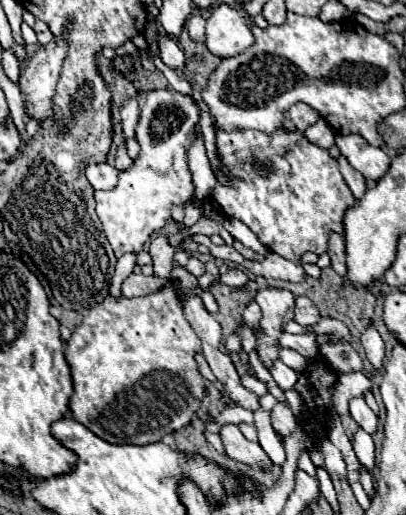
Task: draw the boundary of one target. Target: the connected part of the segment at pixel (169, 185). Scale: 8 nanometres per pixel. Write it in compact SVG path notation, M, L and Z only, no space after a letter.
M153 89L143 97L141 117L135 129L135 139L141 149L137 159L129 169L119 171L119 183L113 191L95 191L95 213L117 257L131 251L139 253L151 233L171 221L171 207L185 205L193 197L195 185L187 153L195 139L199 119L199 101L175 89Z

